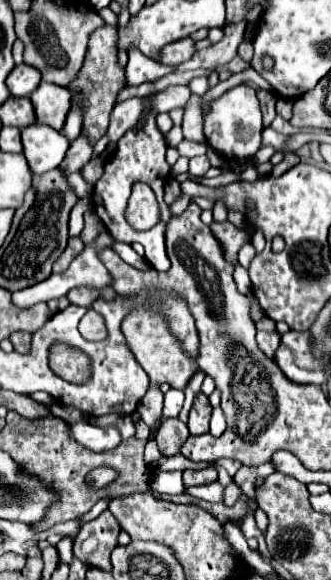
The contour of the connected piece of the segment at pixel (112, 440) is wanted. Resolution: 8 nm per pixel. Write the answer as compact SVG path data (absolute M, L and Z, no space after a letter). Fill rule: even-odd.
M90 423L72 425L72 437L92 451L110 451L110 449L118 447L118 443L122 441L120 431L116 431L116 427L102 429L102 427L90 425Z

